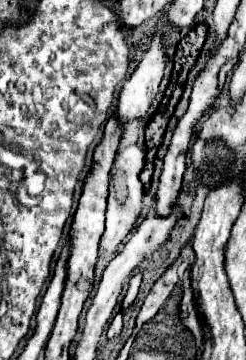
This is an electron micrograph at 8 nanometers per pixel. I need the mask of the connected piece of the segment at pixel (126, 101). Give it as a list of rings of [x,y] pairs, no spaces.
[[[156,31],[152,35],[148,49],[142,55],[142,61],[138,63],[138,67],[122,87],[118,99],[118,117],[124,125],[128,125],[136,117],[148,115],[150,103],[158,93],[164,67],[166,67],[164,33]]]

